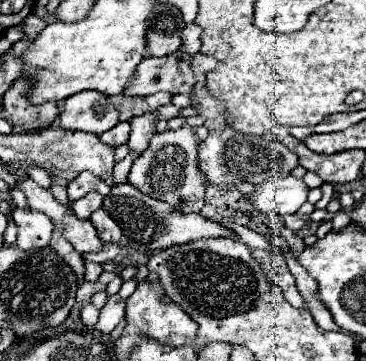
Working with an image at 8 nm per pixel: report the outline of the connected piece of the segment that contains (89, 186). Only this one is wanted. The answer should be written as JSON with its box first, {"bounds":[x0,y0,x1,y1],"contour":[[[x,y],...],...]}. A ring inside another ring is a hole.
{"bounds":[70,171,110,201],"contour":[[[90,171],[80,173],[80,175],[70,183],[70,199],[72,199],[72,201],[76,201],[76,199],[80,199],[80,197],[92,193],[92,191],[98,191],[100,195],[108,195],[108,193],[110,193],[110,187],[108,187],[104,181],[100,181],[98,177],[94,177]]]}

